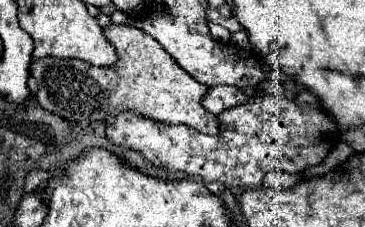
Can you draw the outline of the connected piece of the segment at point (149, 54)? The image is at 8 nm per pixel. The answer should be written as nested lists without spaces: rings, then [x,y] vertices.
[[[115,23],[105,27],[103,33],[117,49],[119,61],[115,67],[93,67],[77,59],[51,57],[33,63],[37,101],[43,109],[71,123],[107,121],[109,117],[115,117],[123,111],[135,111],[163,123],[185,123],[207,135],[219,133],[217,117],[201,105],[209,87],[201,85],[189,73],[185,73],[151,35],[135,27]]]

